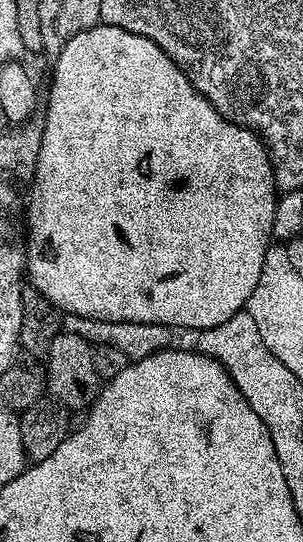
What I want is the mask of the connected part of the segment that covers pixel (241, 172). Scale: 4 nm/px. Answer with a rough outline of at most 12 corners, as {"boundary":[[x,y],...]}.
{"boundary":[[156,43],[54,56],[25,207],[68,315],[246,308],[275,168]]}

